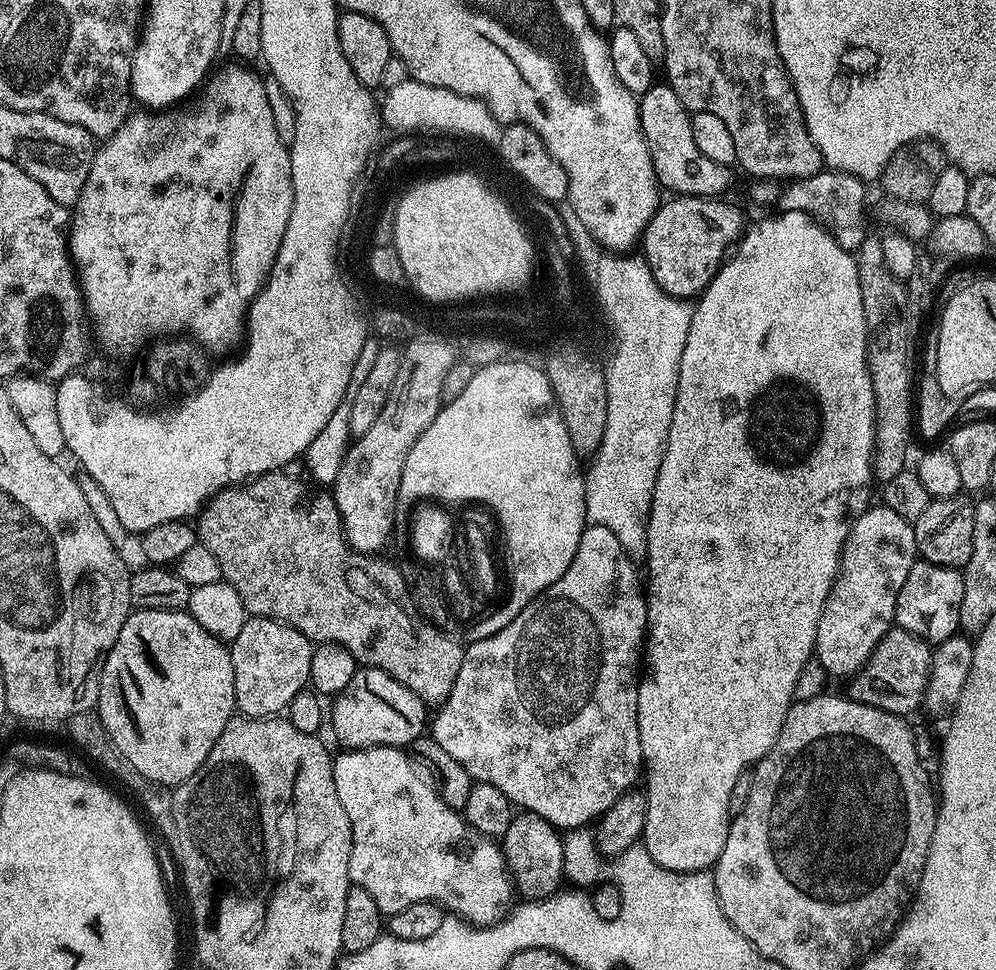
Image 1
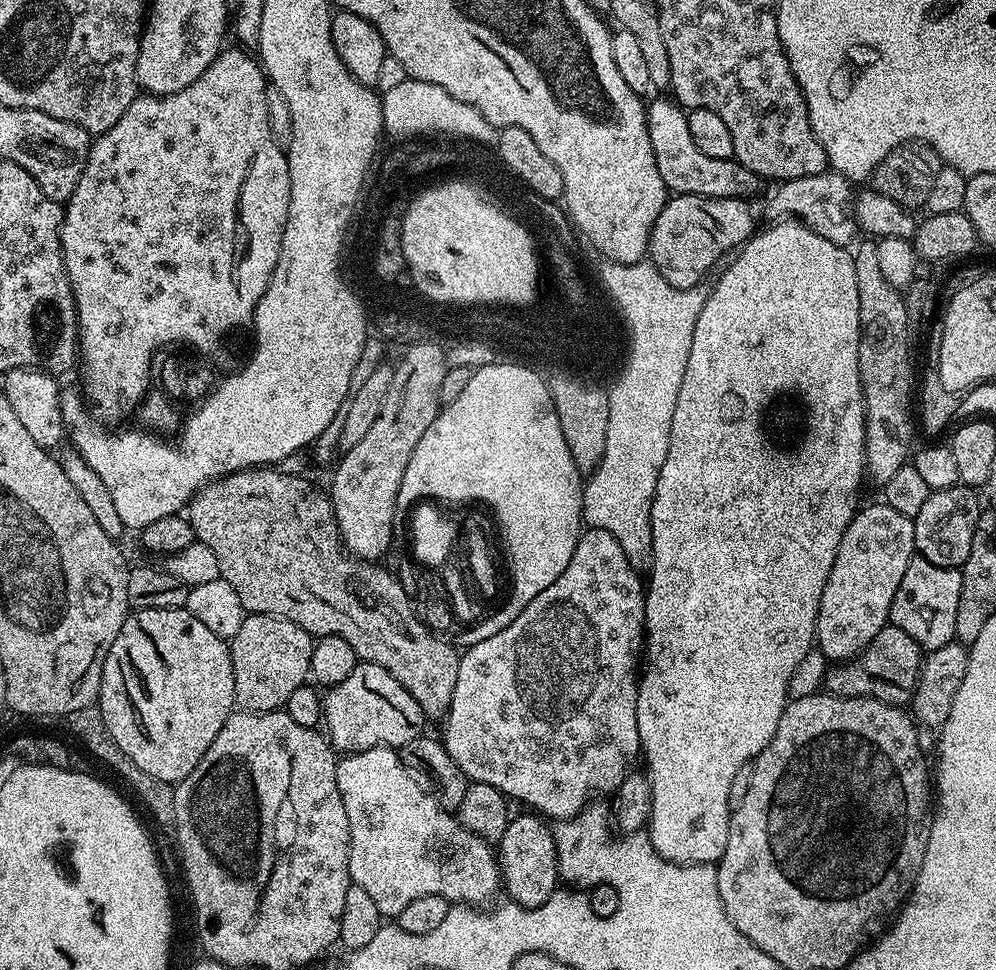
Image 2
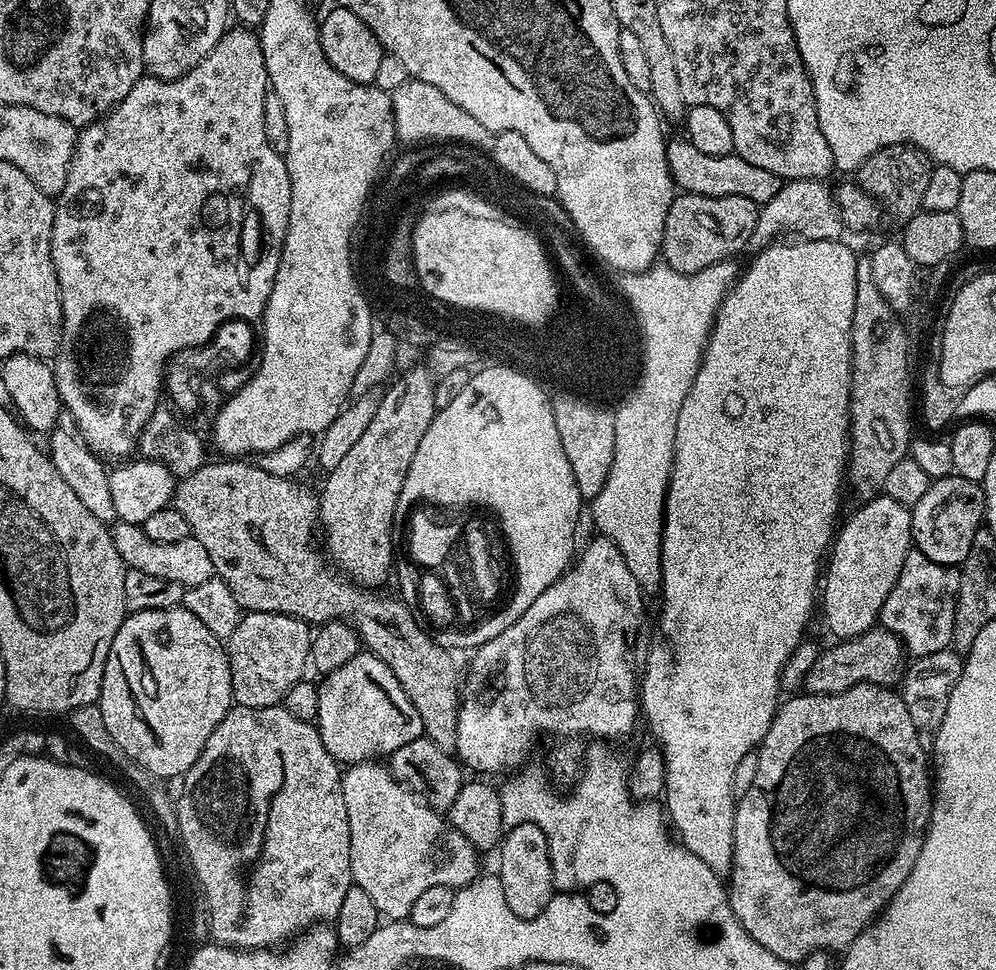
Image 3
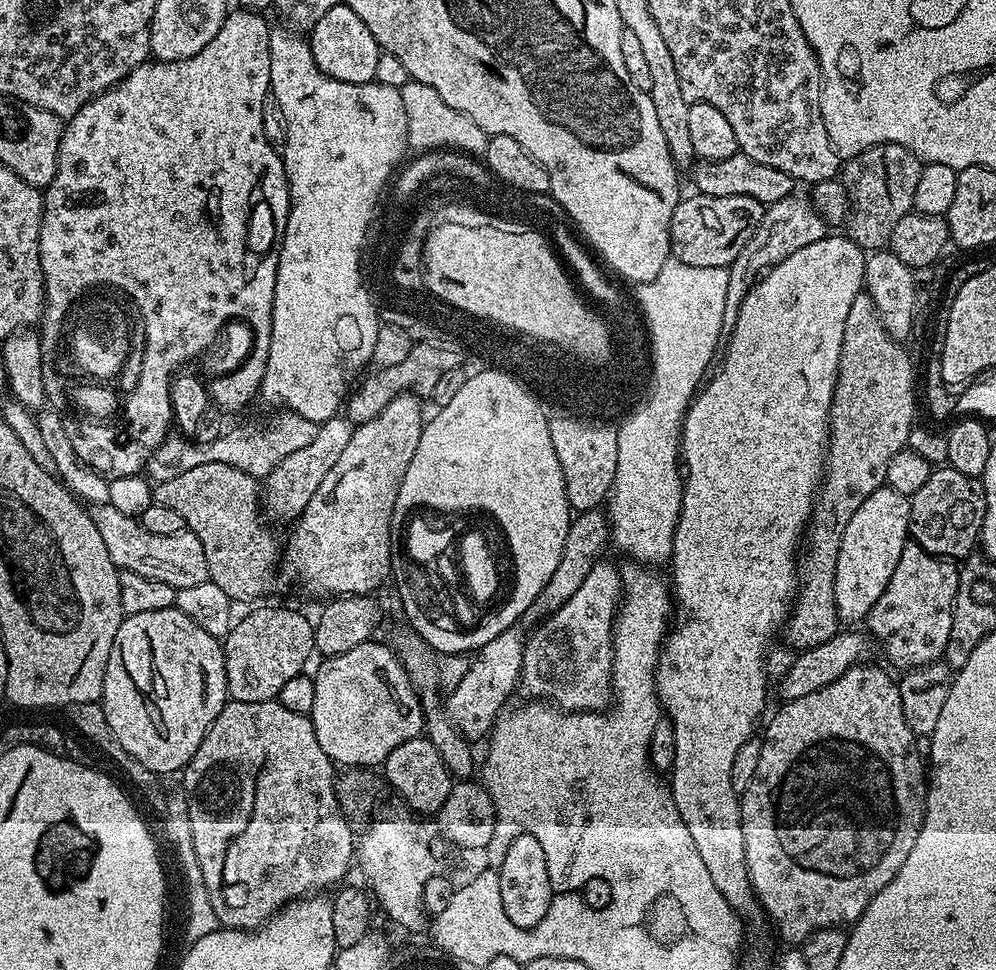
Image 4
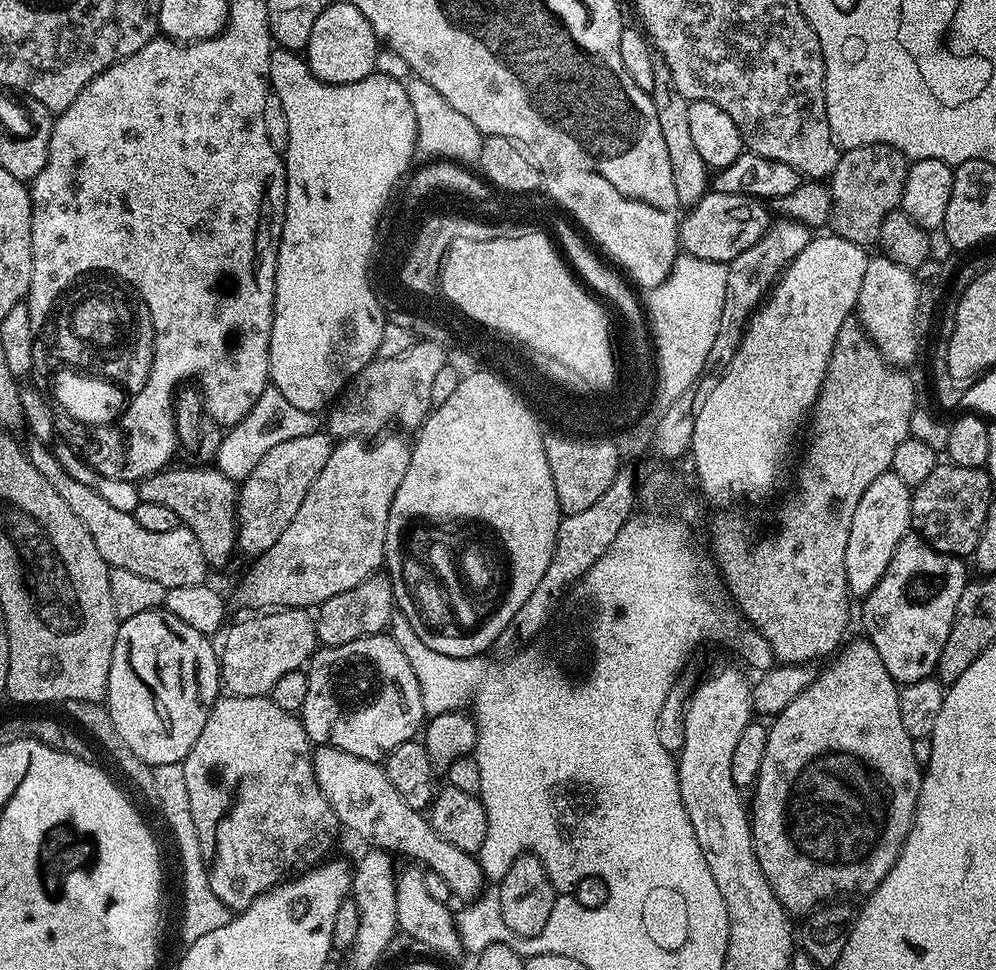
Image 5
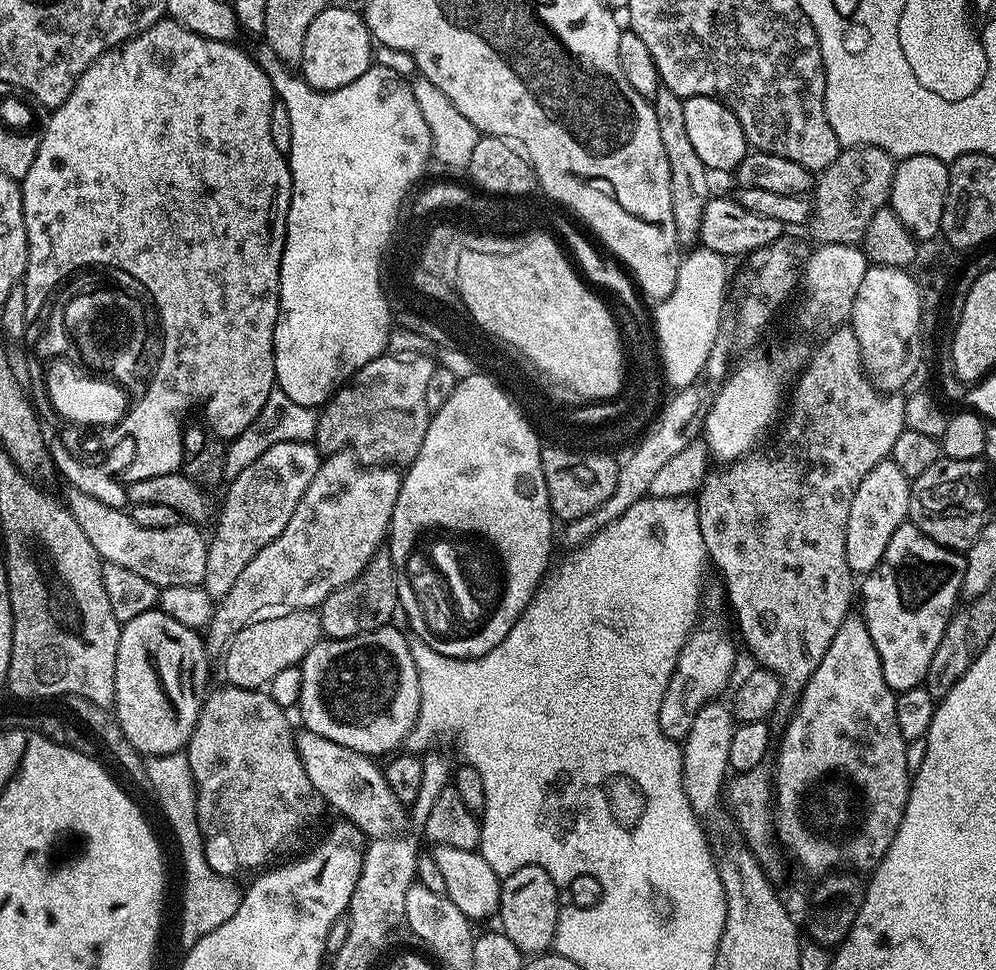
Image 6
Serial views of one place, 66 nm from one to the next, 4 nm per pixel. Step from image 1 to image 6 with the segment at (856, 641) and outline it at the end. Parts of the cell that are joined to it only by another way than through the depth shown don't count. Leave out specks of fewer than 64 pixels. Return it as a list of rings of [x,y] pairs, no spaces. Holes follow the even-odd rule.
[[[891,458],[878,462],[862,478],[862,486],[858,486],[854,502],[850,502],[850,518],[846,518],[846,562],[853,574],[873,572],[882,562],[894,530],[908,520],[911,493],[909,476],[902,474]]]

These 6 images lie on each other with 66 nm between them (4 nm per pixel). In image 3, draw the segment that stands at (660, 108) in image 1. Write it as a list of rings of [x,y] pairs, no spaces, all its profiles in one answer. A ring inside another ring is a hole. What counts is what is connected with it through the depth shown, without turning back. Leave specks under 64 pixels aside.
[[[687,138],[667,141],[666,162],[672,175],[672,183],[681,193],[693,196],[737,196],[750,198],[758,206],[763,206],[778,194],[782,183],[780,177],[770,174],[770,170],[762,170],[762,166],[753,166],[740,156],[711,156],[702,154],[702,150],[694,150]]]

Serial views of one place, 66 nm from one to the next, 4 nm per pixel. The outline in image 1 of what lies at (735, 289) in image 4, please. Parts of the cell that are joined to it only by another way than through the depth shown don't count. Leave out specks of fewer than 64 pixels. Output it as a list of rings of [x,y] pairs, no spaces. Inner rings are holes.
[[[822,170],[810,178],[795,180],[788,187],[785,187],[778,204],[783,211],[804,212],[807,216],[813,216],[815,220],[820,221],[828,228],[832,236],[842,246],[842,250],[855,254],[862,246],[864,239],[870,235],[870,228],[868,228],[868,192],[864,188],[867,188],[865,181],[858,176],[851,176],[845,172]]]

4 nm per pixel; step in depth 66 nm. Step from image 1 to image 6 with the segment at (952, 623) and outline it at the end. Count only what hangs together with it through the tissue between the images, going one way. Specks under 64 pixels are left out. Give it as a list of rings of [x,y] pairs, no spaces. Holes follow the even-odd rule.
[[[906,522],[894,530],[882,562],[863,577],[864,585],[858,588],[859,599],[864,599],[862,615],[882,662],[882,678],[886,678],[892,692],[899,694],[923,685],[930,658],[934,658],[948,619],[958,607],[965,574],[961,553],[938,546],[934,538],[926,538],[922,530]]]

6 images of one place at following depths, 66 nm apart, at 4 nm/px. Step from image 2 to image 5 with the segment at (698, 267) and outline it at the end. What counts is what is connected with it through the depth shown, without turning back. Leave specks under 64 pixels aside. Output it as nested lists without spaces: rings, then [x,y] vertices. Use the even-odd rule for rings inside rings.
[[[709,190],[694,207],[683,213],[680,221],[680,247],[694,258],[706,258],[710,262],[728,265],[738,258],[742,250],[750,250],[762,234],[766,234],[770,215],[761,201],[751,196],[726,194]]]

